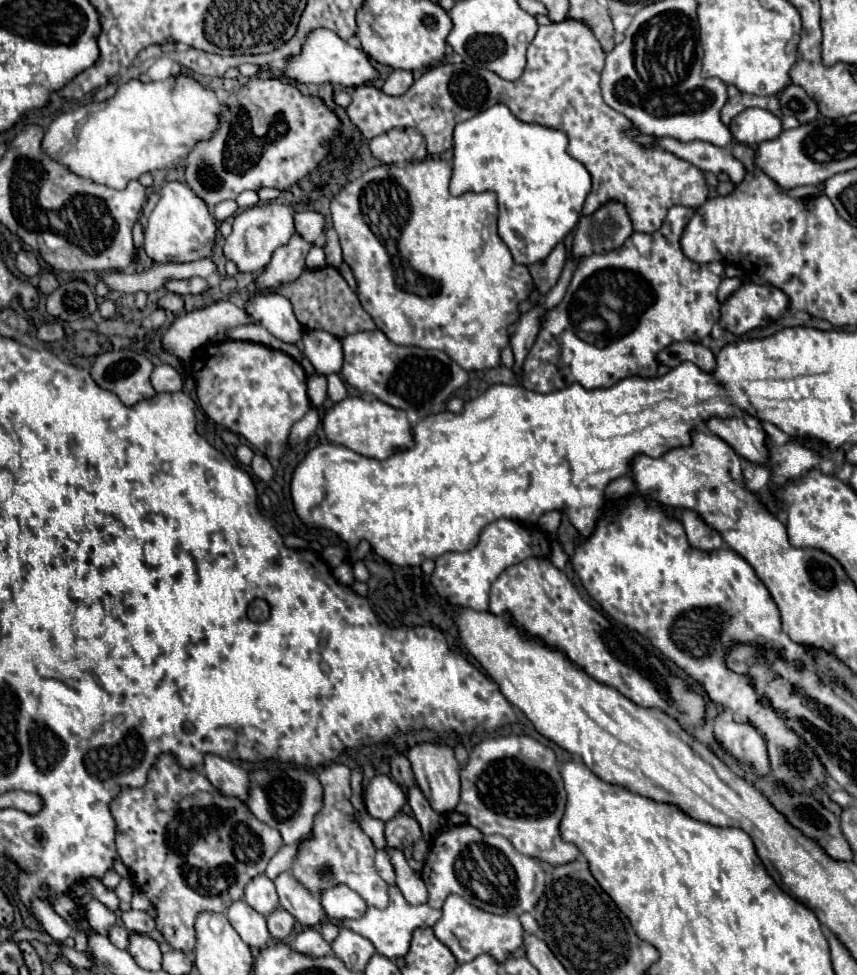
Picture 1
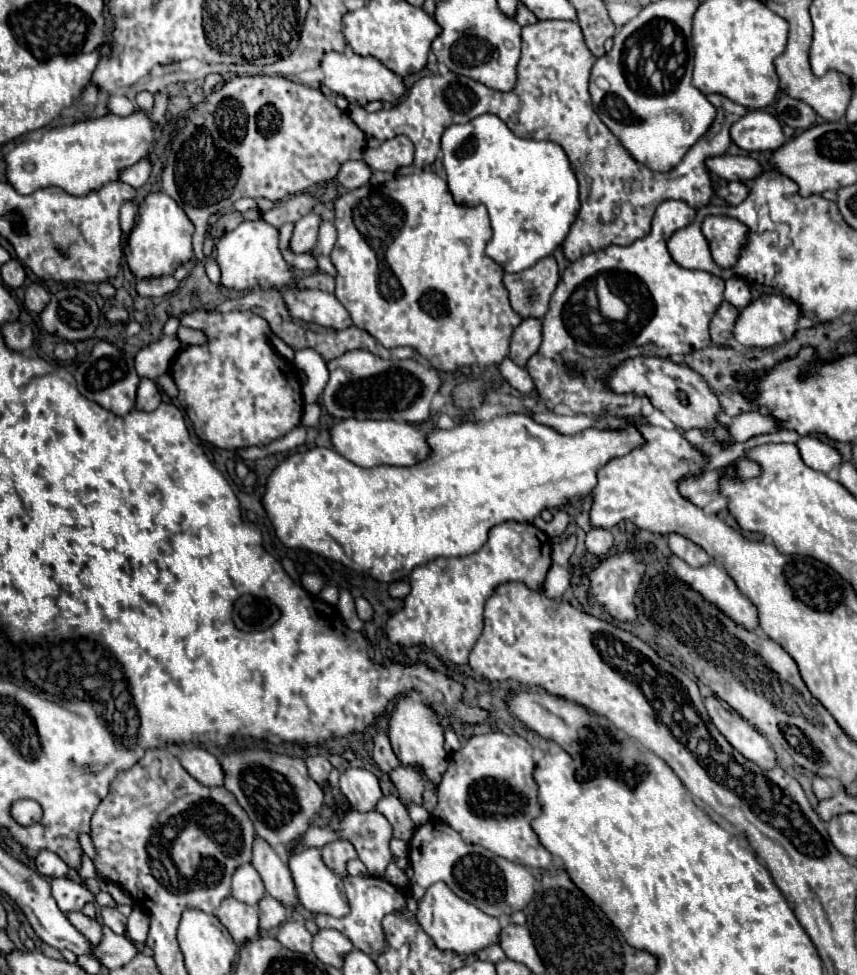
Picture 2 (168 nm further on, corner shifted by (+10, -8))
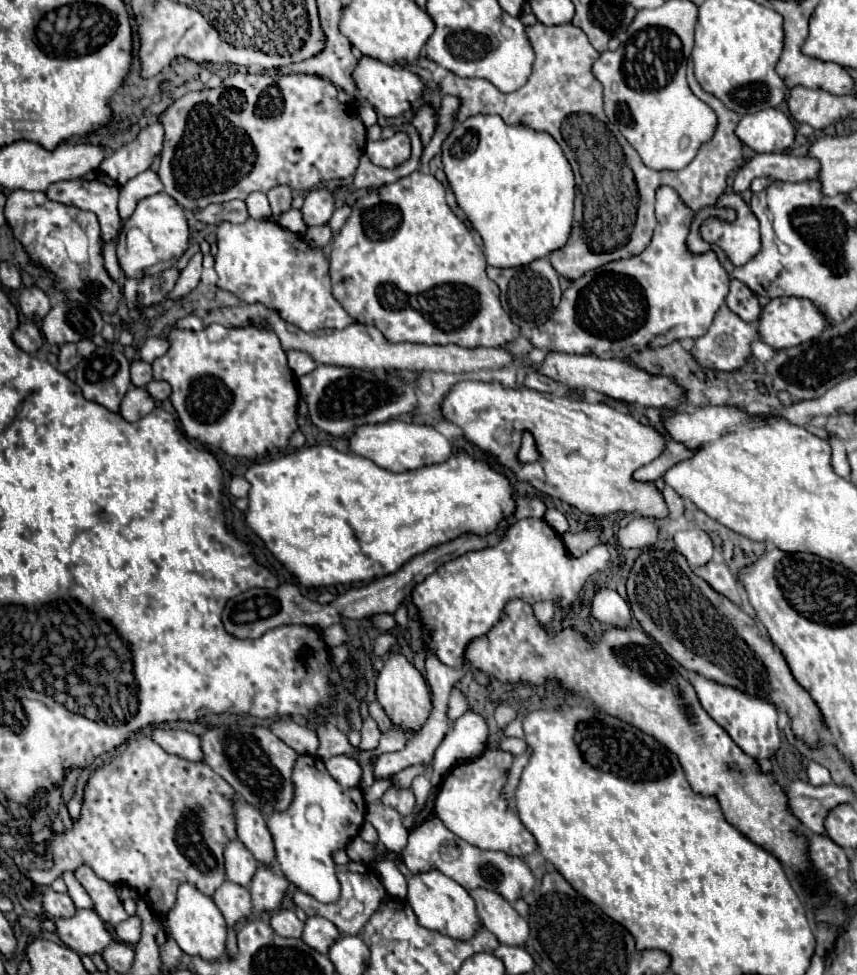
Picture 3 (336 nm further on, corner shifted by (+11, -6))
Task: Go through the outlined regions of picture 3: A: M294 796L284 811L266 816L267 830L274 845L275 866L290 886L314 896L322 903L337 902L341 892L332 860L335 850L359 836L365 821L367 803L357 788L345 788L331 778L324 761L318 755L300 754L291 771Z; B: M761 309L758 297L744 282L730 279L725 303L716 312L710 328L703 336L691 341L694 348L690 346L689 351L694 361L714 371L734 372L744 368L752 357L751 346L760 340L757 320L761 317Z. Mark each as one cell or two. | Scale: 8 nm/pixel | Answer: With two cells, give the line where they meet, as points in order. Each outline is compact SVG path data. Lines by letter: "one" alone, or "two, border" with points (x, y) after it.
A: one
B: two, border (724, 303), (743, 321), (756, 323)

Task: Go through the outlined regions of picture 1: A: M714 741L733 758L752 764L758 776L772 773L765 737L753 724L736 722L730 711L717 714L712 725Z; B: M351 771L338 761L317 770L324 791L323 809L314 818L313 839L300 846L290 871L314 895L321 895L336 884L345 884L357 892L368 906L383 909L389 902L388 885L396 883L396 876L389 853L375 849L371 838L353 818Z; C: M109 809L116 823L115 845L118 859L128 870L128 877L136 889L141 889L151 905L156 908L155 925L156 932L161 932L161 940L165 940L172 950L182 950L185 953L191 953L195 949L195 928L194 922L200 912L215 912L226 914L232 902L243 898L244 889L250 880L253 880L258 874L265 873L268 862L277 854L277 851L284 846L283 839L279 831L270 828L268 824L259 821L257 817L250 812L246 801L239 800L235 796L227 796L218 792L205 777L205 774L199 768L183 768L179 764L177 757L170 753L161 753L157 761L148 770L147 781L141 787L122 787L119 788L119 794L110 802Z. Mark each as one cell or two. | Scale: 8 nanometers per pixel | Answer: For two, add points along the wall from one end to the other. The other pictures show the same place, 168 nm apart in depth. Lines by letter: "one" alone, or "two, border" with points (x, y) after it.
A: one
B: two, border (378, 850), (373, 856), (373, 865), (377, 874), (387, 885)
C: one

